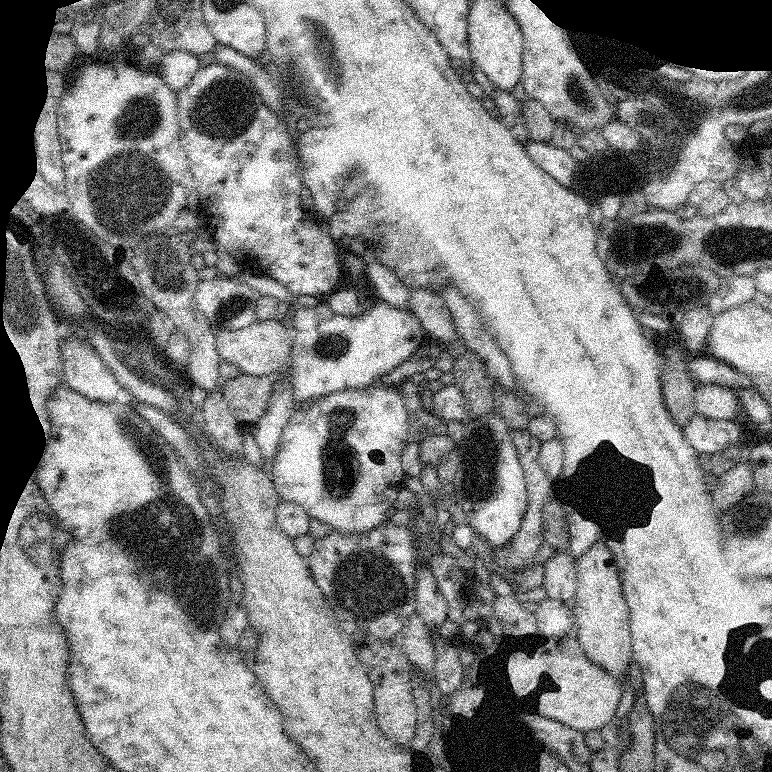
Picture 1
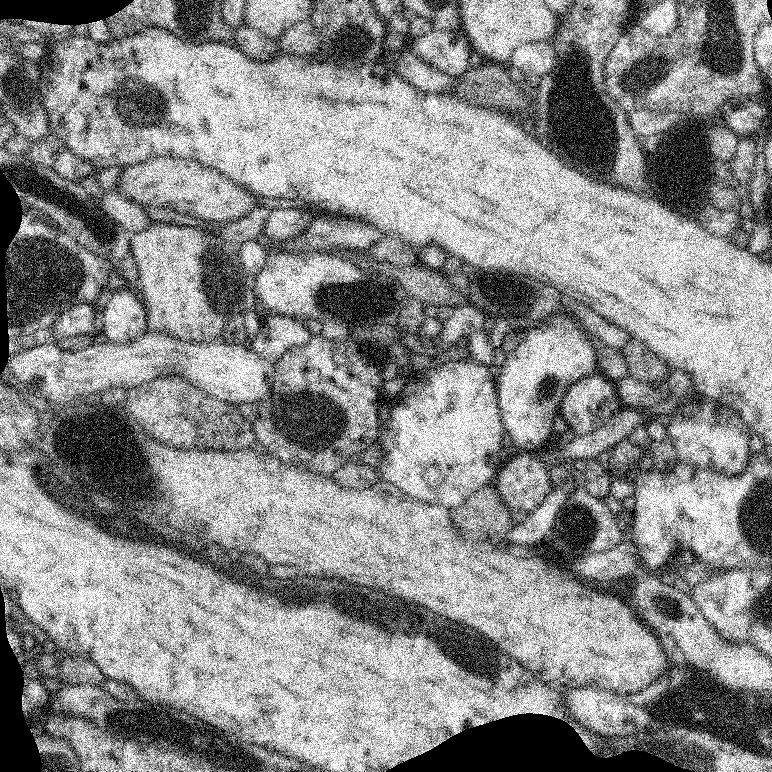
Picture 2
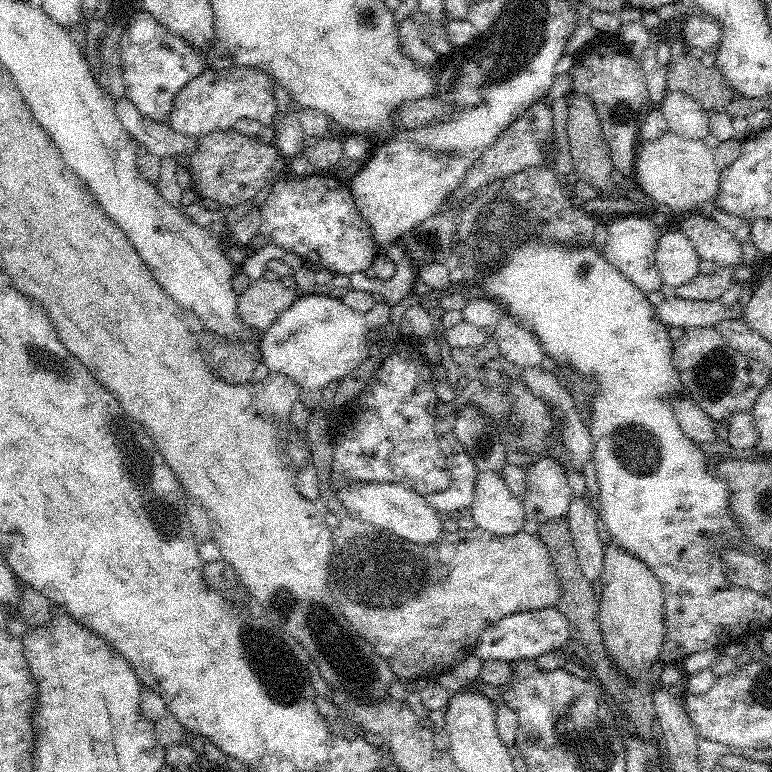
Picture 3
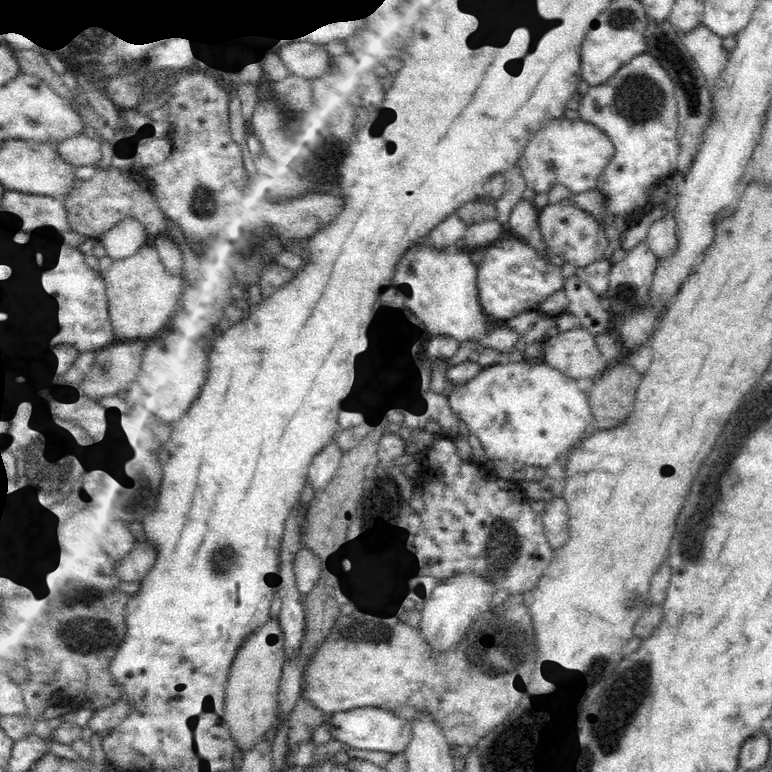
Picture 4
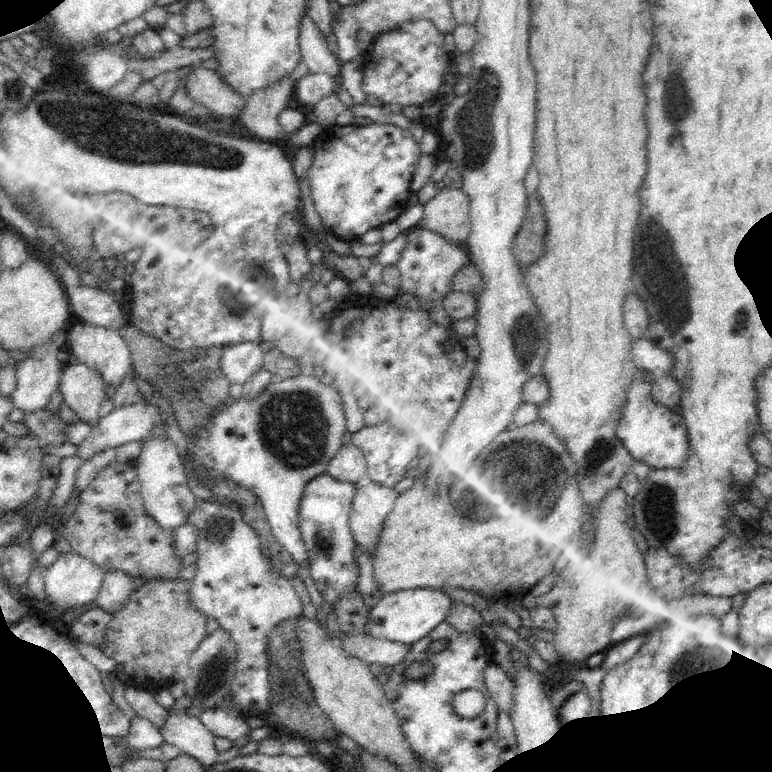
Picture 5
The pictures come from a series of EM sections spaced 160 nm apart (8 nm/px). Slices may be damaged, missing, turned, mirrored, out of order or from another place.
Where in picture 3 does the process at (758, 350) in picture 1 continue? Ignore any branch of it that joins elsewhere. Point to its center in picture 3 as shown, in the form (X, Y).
(683, 174)

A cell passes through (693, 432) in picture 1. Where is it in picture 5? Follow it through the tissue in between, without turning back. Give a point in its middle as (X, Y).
(104, 351)

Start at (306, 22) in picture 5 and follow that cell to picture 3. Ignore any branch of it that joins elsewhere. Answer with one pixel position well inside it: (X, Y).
(290, 138)

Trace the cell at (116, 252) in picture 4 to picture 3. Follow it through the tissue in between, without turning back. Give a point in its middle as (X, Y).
(685, 116)

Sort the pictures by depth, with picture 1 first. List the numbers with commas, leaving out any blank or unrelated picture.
1, 2, 4, 3, 5

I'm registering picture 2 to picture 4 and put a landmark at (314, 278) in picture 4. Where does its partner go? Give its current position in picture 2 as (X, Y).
(570, 209)

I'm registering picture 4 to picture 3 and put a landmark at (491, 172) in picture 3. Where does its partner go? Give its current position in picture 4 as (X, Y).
(324, 265)

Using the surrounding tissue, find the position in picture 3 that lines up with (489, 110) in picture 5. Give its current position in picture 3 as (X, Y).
(182, 243)

